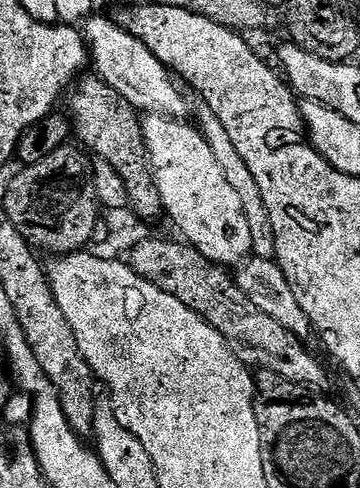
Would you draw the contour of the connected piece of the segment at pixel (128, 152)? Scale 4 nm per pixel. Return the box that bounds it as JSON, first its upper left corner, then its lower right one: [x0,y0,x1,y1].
[64,72,141,176]

